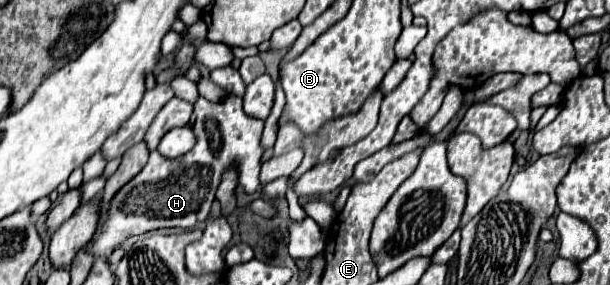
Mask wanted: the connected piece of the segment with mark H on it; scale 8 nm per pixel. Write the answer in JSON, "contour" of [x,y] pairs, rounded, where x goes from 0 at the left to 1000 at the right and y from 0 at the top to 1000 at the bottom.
{"contour":[[[369,333],[362,354],[343,354],[336,340],[326,340],[320,354],[320,382],[313,404],[313,453],[323,481],[323,502],[313,530],[307,530],[297,551],[287,558],[274,558],[267,544],[261,544],[257,530],[248,530],[241,579],[231,593],[231,607],[225,607],[211,642],[205,642],[179,705],[175,733],[169,698],[162,705],[162,789],[159,811],[149,839],[149,853],[139,867],[139,881],[152,902],[179,902],[182,881],[202,853],[208,832],[215,825],[231,825],[238,811],[248,804],[267,804],[267,796],[300,796],[300,804],[313,804],[323,782],[330,782],[333,768],[339,768],[343,754],[343,726],[349,712],[362,621],[369,600],[375,600],[382,579],[389,593],[389,649],[395,649],[402,663],[402,677],[418,677],[425,663],[425,586],[428,586],[428,544],[431,523],[425,509],[428,488],[428,460],[431,460],[431,425],[421,411],[411,411],[398,389],[398,361],[395,340],[389,333]]]}

